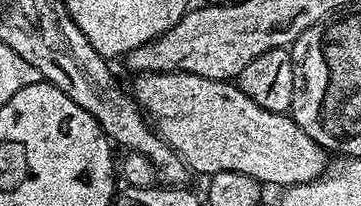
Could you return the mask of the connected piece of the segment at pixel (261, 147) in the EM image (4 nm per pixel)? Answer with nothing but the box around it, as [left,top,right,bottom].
[136,72,326,188]

